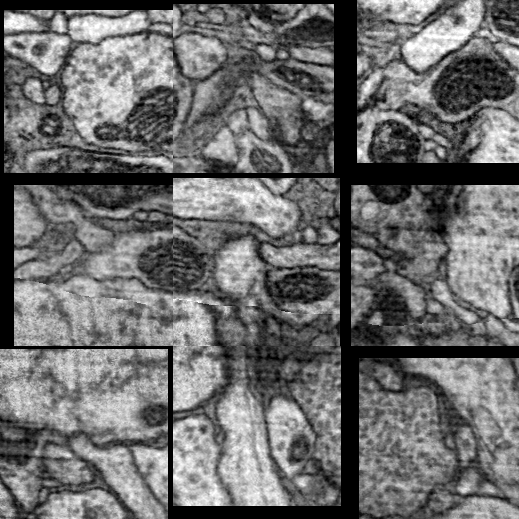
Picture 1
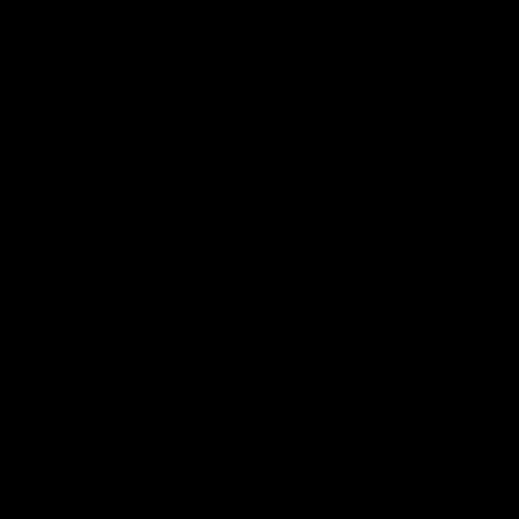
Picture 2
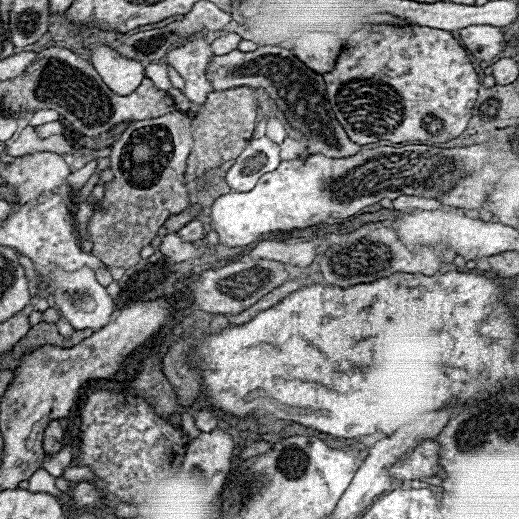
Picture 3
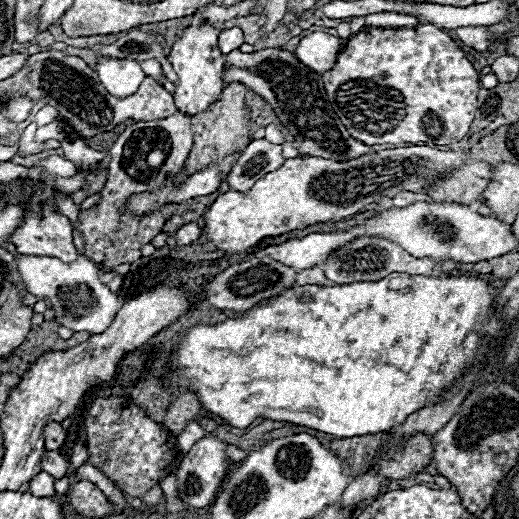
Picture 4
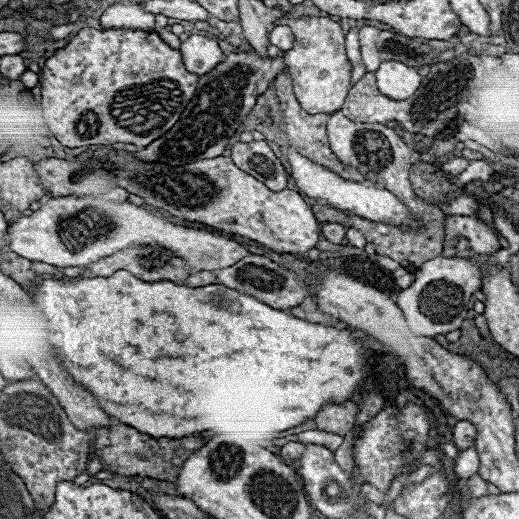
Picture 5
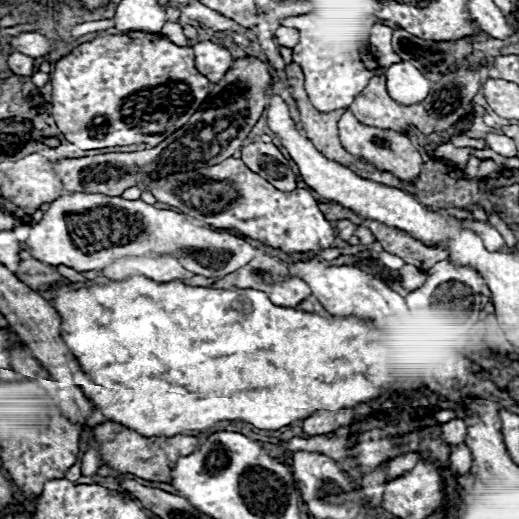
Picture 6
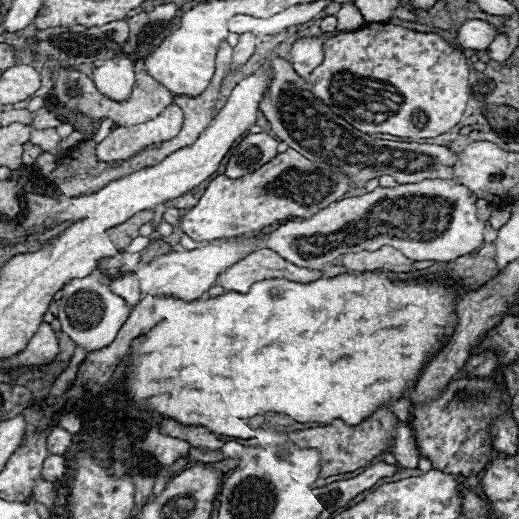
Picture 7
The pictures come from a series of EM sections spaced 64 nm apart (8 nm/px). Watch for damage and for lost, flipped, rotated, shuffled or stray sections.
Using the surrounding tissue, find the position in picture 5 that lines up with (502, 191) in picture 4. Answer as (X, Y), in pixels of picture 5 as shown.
(16, 191)

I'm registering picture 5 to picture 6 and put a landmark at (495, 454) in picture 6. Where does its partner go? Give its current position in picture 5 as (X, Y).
(505, 455)

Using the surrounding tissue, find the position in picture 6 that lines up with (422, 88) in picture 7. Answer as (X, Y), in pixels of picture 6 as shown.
(97, 98)

